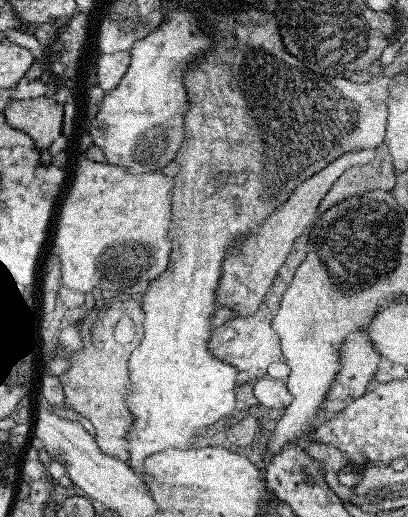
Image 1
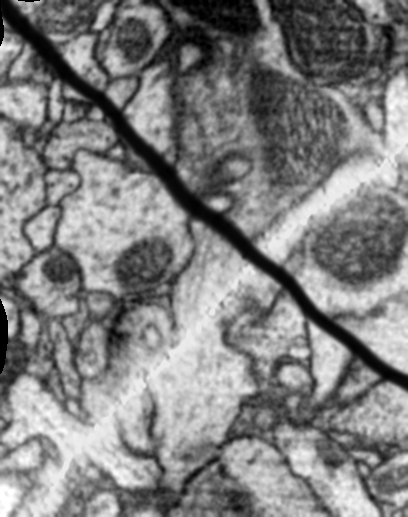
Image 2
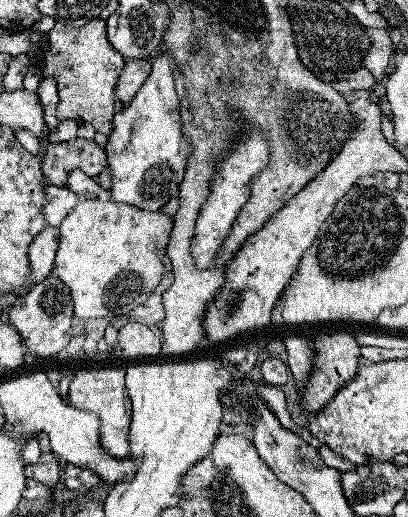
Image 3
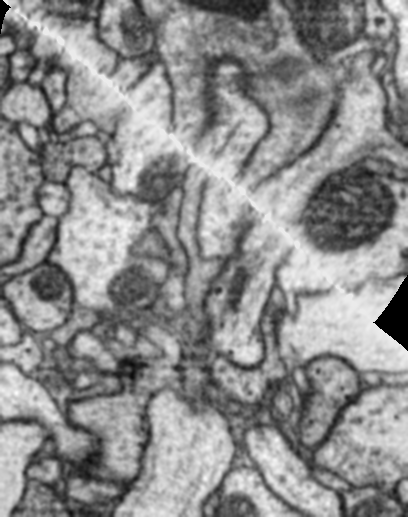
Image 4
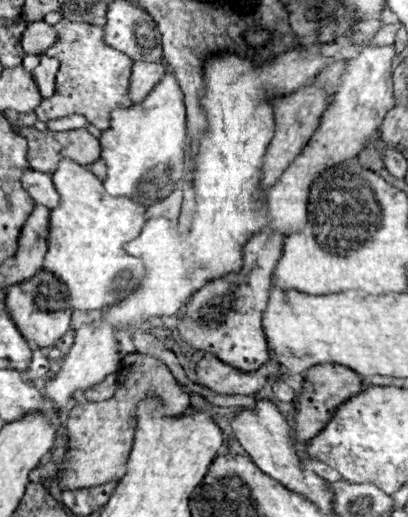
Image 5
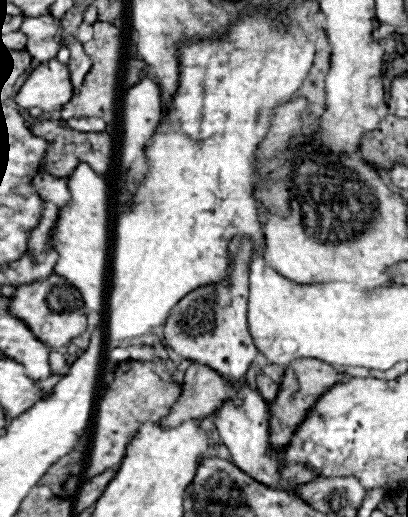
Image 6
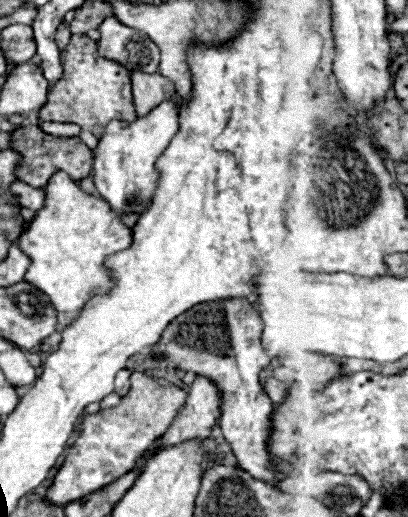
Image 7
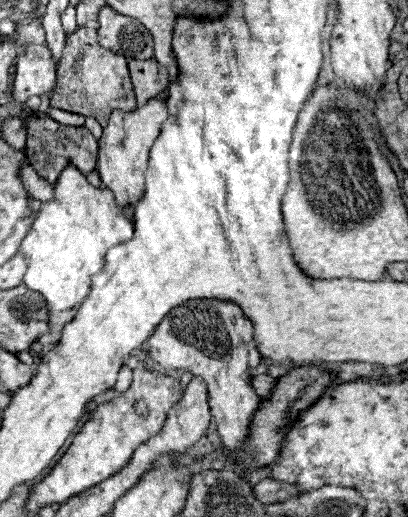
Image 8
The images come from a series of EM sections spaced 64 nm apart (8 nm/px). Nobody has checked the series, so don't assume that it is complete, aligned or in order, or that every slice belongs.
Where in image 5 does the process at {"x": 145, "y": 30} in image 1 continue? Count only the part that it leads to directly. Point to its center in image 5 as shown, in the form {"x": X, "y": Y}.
{"x": 131, "y": 31}

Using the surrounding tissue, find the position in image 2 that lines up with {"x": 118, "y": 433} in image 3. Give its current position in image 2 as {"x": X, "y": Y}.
{"x": 135, "y": 436}

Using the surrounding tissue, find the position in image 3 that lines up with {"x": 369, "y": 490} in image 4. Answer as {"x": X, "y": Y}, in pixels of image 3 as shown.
{"x": 363, "y": 469}

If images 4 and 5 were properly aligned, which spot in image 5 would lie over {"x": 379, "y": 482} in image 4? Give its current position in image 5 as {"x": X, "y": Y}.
{"x": 380, "y": 477}

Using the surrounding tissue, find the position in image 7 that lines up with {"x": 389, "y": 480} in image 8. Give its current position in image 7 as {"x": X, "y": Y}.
{"x": 387, "y": 468}

